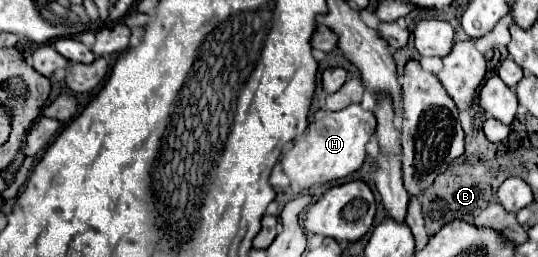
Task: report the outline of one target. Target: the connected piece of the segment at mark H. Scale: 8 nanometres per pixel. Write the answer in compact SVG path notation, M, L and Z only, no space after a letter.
M358 104L346 106L344 110L316 110L314 120L310 122L302 140L296 140L294 146L282 154L282 170L292 184L308 190L314 184L334 182L356 172L366 156L366 144L376 132L376 118L372 112L362 110Z

